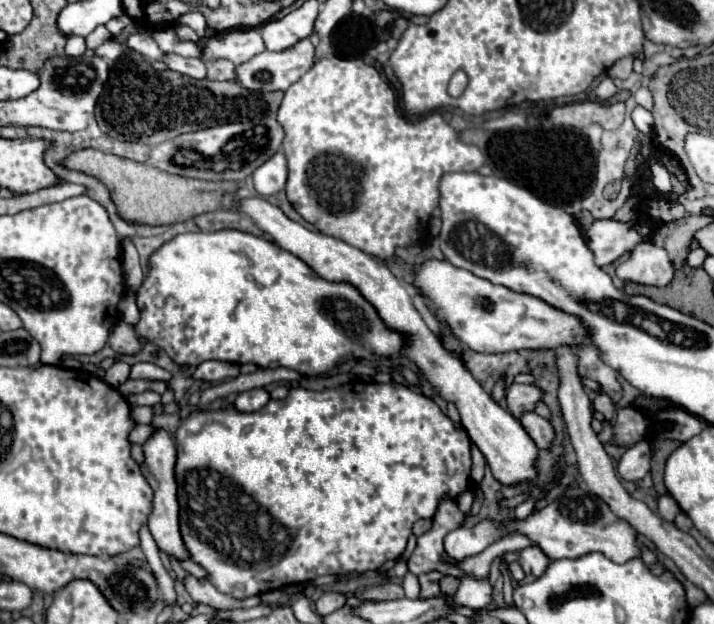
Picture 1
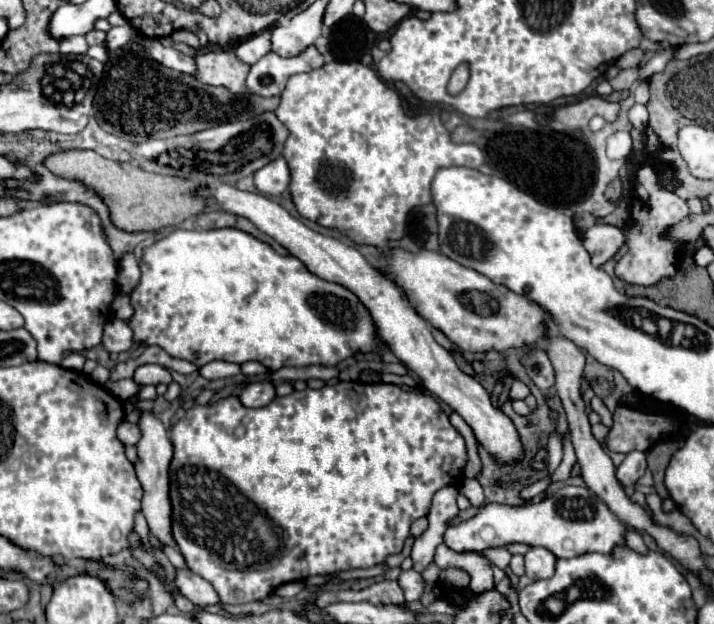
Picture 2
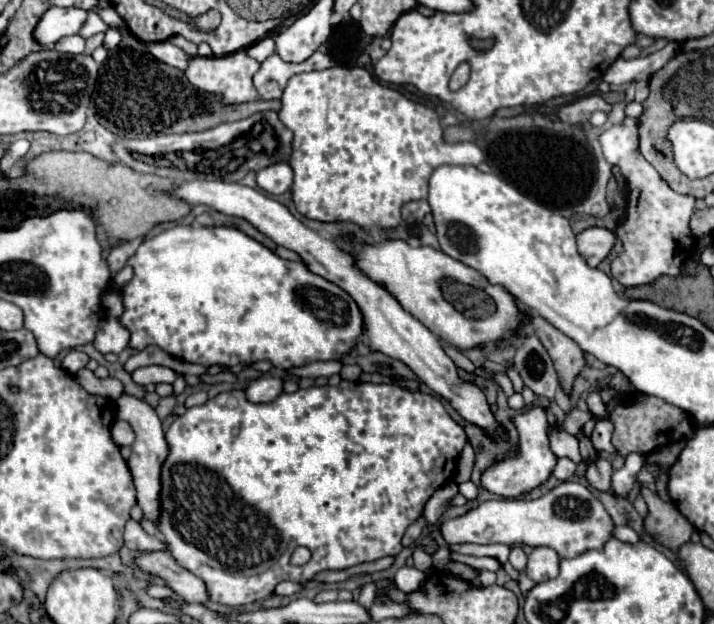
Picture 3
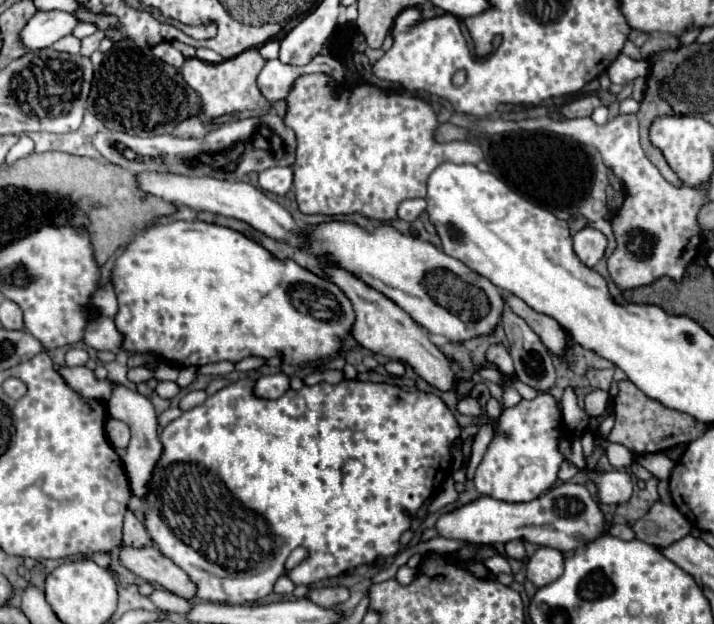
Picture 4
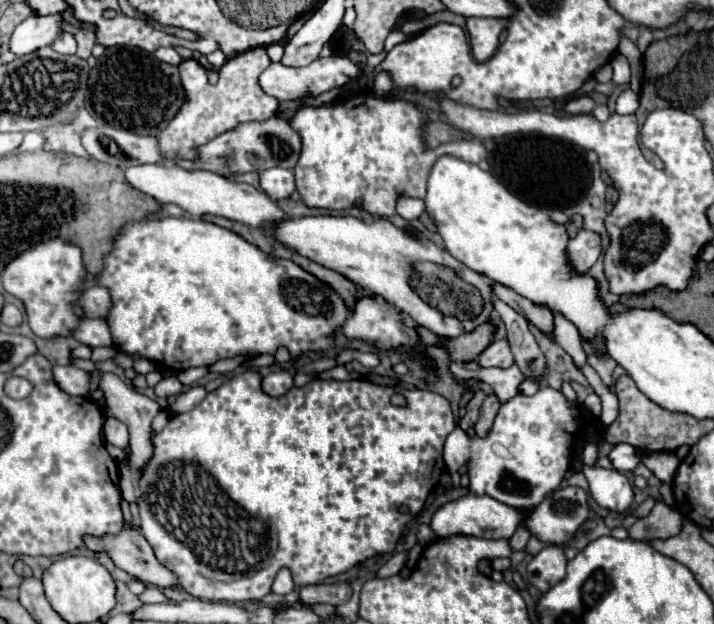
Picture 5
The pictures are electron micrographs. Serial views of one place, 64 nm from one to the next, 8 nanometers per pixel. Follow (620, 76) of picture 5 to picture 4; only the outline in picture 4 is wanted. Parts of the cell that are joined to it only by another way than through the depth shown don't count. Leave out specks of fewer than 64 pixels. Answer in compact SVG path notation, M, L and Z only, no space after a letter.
M620 54L612 66L608 68L608 78L612 84L628 84L636 78L646 78L650 72L650 62L648 60L632 60L624 54Z

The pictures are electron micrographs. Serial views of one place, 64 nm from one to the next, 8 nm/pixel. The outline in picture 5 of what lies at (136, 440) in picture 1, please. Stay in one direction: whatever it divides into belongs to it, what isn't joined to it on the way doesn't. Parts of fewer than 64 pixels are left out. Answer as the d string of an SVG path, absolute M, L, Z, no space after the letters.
M108 416L104 422L104 438L106 438L106 444L126 448L128 446L128 428L120 420Z

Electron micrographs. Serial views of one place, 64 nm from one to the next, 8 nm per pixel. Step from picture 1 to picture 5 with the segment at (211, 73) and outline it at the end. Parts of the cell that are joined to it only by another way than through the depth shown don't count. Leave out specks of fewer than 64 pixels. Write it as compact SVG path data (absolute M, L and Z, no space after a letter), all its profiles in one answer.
M264 46L250 48L246 52L228 58L226 64L218 70L218 82L210 84L208 70L202 64L192 64L192 58L182 60L178 70L180 70L182 86L186 90L186 102L180 108L180 114L176 114L176 118L168 124L168 128L162 130L158 136L164 154L168 158L174 156L194 158L194 148L212 140L216 134L222 134L224 130L230 130L240 122L264 120L274 116L278 108L278 100L264 94L262 88L258 86L258 76L268 66L270 66L270 58L266 54L266 48Z

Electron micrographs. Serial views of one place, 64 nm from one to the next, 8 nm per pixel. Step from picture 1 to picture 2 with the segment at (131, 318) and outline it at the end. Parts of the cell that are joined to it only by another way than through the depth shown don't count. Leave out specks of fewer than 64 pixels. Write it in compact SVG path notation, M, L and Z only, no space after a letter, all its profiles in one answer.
M118 292L118 294L116 294L116 298L114 298L114 302L112 302L112 310L116 312L116 316L118 316L120 320L126 320L126 322L134 316L134 308L132 308L132 304L130 304L130 296L124 294L124 292Z

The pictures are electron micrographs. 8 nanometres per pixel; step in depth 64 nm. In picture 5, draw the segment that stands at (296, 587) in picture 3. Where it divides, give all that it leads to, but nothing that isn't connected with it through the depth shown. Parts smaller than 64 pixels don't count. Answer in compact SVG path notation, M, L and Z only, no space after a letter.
M282 568L272 585L272 592L276 594L285 595L291 592L295 588L295 584L291 575L291 572L288 568Z

